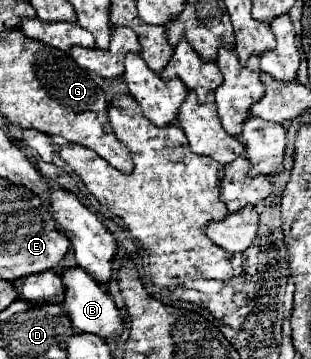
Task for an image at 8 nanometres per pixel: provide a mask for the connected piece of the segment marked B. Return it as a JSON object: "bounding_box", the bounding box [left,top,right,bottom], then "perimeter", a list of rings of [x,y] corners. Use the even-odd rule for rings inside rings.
{"bounding_box":[60,266,122,338],"perimeter":[[[76,266],[76,268],[66,268],[60,274],[60,280],[64,284],[62,308],[68,312],[68,318],[72,320],[76,330],[92,332],[102,338],[118,336],[122,332],[122,318],[120,318],[120,312],[118,312],[114,300],[108,296],[106,290],[102,290],[102,286],[90,274],[86,274],[80,266]]]}

